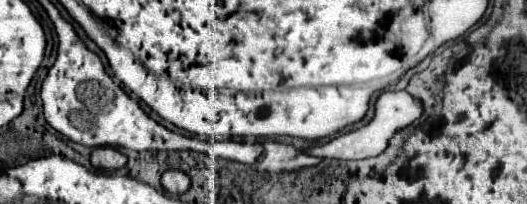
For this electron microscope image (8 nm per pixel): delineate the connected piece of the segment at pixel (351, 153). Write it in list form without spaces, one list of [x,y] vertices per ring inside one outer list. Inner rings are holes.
[[[386,91],[378,97],[376,115],[368,125],[352,129],[348,133],[342,133],[342,135],[334,137],[332,141],[324,143],[324,145],[314,145],[314,147],[308,149],[308,153],[316,155],[320,159],[324,159],[324,157],[334,157],[334,159],[368,159],[368,157],[376,157],[388,147],[388,141],[392,139],[392,135],[396,131],[408,127],[410,123],[414,123],[422,115],[422,111],[424,111],[422,101],[412,97],[410,93],[406,93],[406,91]]]

